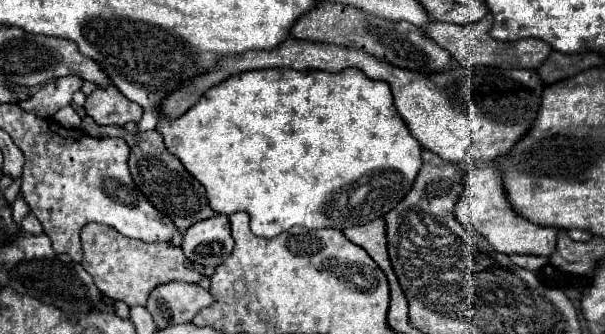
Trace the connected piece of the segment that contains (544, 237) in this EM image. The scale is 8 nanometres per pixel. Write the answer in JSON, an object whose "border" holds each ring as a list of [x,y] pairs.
{"border":[[[491,165],[473,167],[467,171],[465,191],[455,205],[455,217],[457,217],[457,221],[461,221],[461,225],[465,229],[471,227],[471,229],[479,231],[499,253],[505,253],[505,255],[521,253],[521,255],[549,257],[555,249],[555,239],[559,233],[559,229],[541,227],[541,225],[527,221],[525,217],[517,215],[505,197],[505,189],[501,185],[501,173],[497,173],[497,169]]]}

